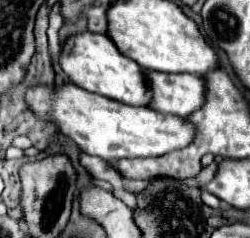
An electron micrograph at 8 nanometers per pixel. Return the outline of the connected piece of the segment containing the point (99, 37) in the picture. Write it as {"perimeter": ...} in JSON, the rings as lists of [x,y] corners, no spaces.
{"perimeter":[[[82,32],[82,34],[68,36],[66,42],[62,44],[58,64],[60,64],[60,70],[66,74],[66,78],[72,84],[84,88],[86,92],[100,94],[100,96],[106,96],[106,98],[112,98],[130,106],[146,106],[152,96],[146,86],[142,68],[134,60],[120,54],[114,42],[106,38],[106,34]]]}

